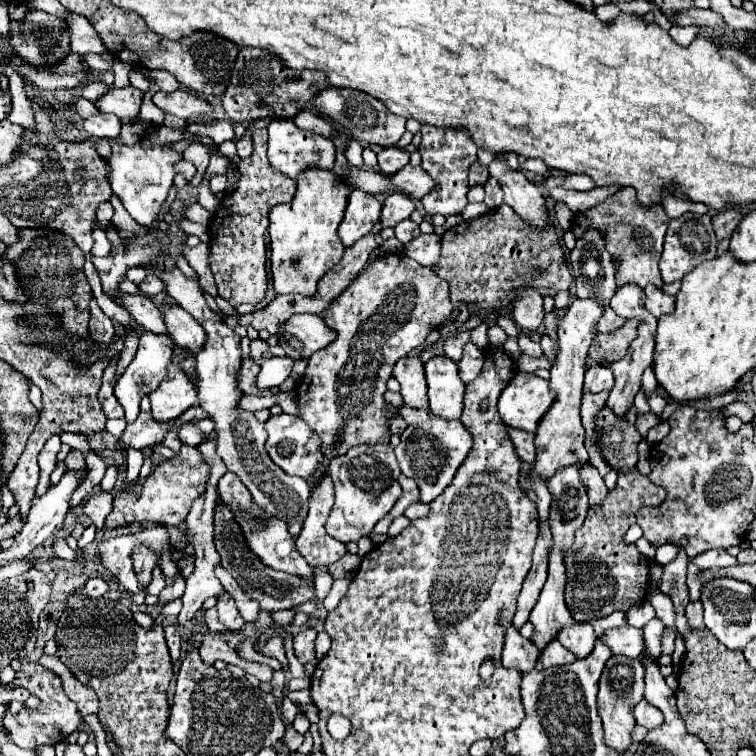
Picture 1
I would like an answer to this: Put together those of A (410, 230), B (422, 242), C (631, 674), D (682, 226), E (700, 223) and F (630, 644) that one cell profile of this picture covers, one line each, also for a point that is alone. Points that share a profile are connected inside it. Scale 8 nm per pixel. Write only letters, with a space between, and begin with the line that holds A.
A
B
C
D E
F

